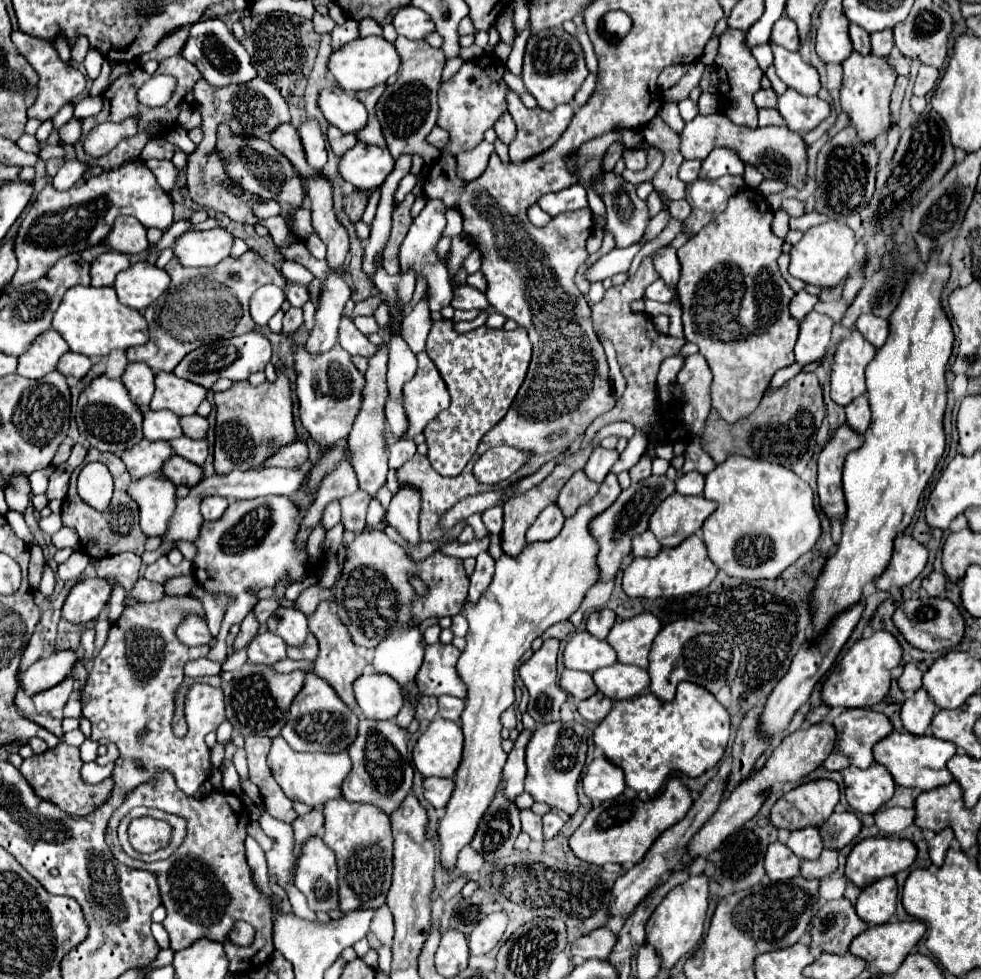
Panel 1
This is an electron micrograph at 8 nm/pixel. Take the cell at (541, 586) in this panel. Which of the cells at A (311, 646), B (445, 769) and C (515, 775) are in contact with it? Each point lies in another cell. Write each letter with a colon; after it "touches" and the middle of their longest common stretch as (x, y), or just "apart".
A: apart
B: touches (462, 748)
C: touches (504, 765)

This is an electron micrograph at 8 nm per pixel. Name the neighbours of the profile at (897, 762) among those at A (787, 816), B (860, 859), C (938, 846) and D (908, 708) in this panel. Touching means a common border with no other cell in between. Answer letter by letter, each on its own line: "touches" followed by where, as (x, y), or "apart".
A: apart
B: apart
C: apart
D: touches (915, 734)

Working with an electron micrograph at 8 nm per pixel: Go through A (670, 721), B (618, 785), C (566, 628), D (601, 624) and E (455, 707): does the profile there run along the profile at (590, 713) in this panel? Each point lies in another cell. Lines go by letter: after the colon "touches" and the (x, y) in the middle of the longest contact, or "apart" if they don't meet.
A: touches (607, 714)
B: apart
C: apart
D: apart
E: apart

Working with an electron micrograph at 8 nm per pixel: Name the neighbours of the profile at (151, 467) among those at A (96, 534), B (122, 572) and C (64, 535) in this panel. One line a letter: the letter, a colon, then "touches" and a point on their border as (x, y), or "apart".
A: touches (126, 468)
B: apart
C: apart

